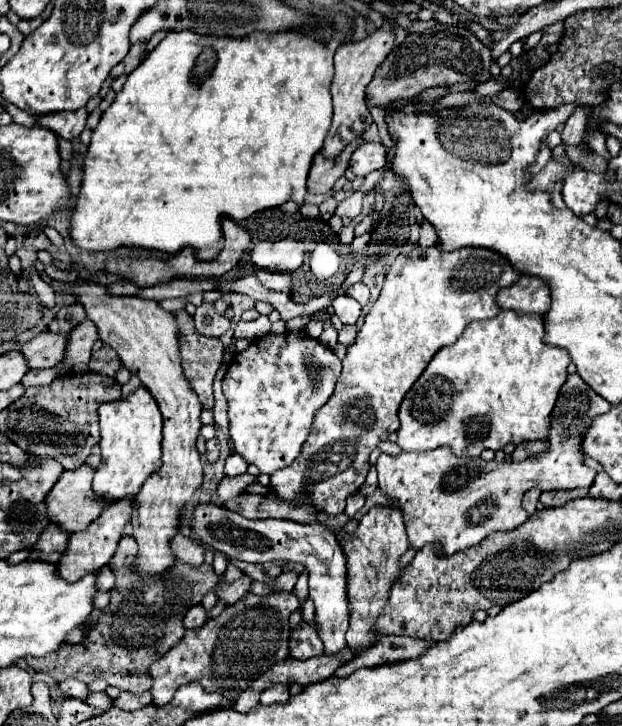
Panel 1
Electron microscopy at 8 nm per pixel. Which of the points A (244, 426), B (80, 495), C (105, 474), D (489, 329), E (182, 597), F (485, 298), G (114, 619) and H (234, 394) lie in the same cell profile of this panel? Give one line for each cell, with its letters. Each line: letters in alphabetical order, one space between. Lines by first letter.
A H
B
C
D
E G
F

